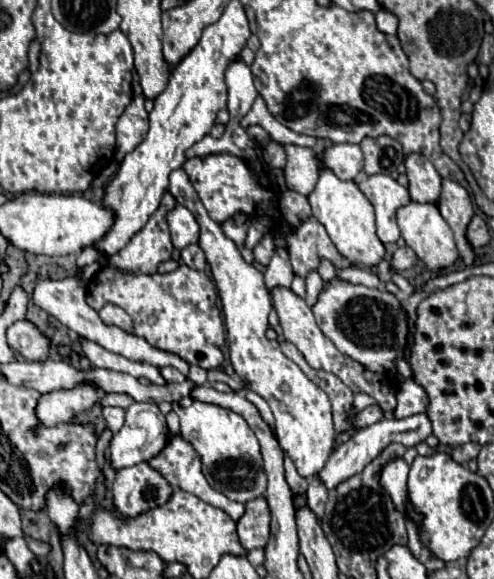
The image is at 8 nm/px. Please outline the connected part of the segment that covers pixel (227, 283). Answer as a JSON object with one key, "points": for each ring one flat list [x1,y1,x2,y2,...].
{"points":[[174,169,170,173,170,187,168,191,174,195,174,199,190,209,196,215,196,221,200,223,200,241,208,265,212,269,218,295,224,309,224,321,228,329,228,347,230,347,230,359,234,371,240,375,244,385,252,391,256,391,266,403,270,405,274,419,276,419,276,433,280,447,290,455,294,461,298,473,302,477,314,477,322,471,324,463,328,461,328,455,334,449,334,425,332,425,332,409,328,395,316,387,302,371,300,367,284,357,280,351,280,345,276,341,266,339,268,329,268,313,272,309,270,293,264,285,262,273,248,265,234,241,230,241,220,225,212,221,204,209,204,205,198,199,196,189,192,187,188,175,182,169]]}

